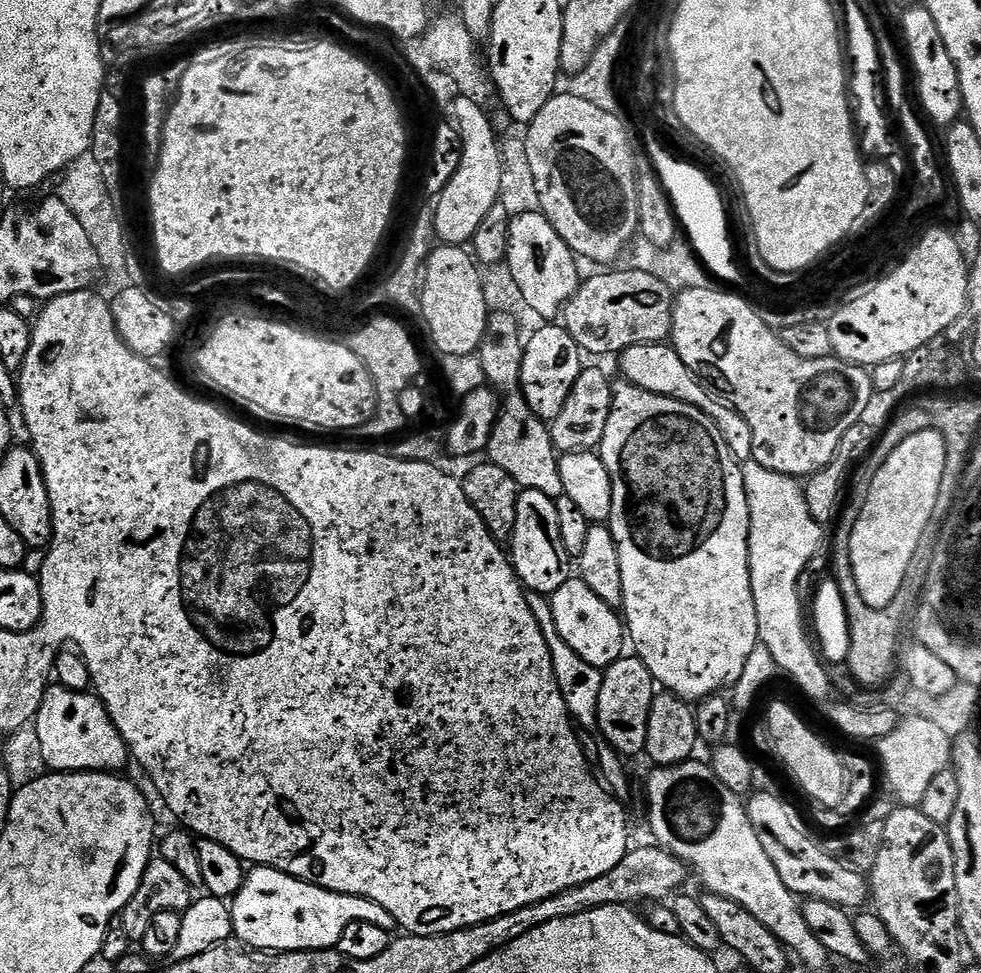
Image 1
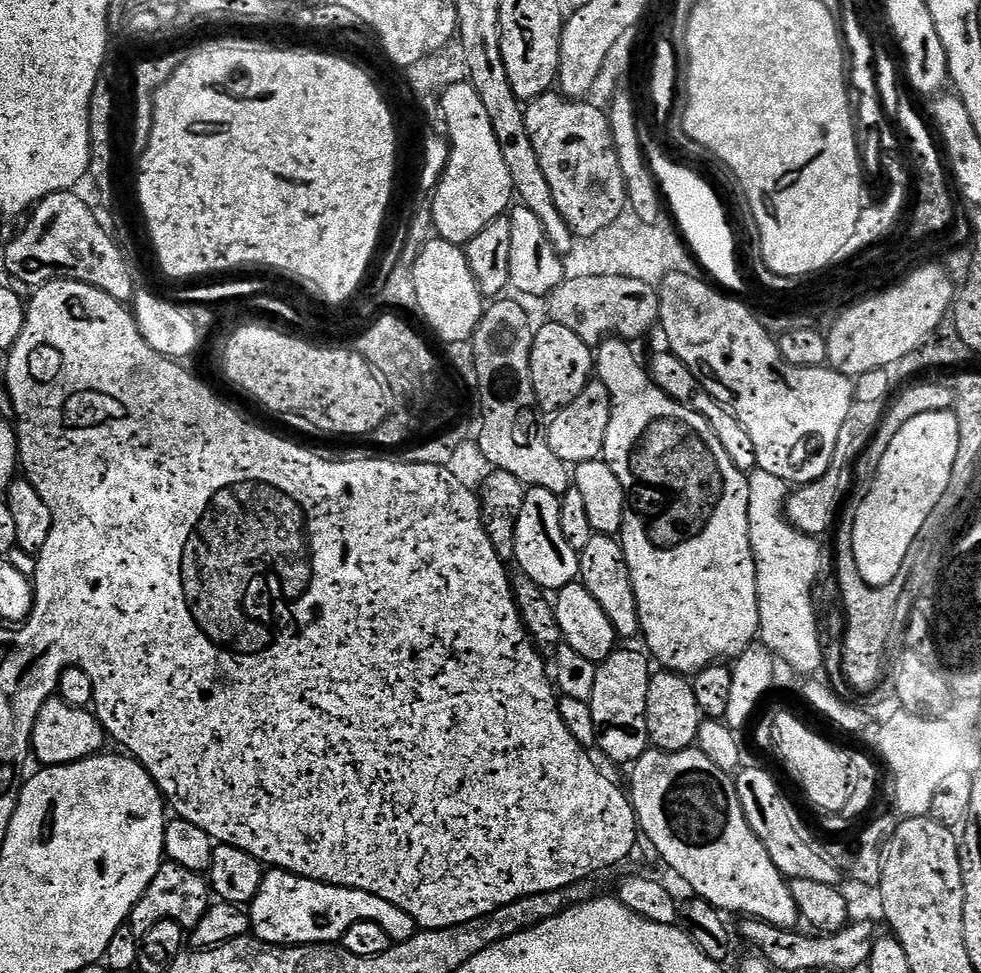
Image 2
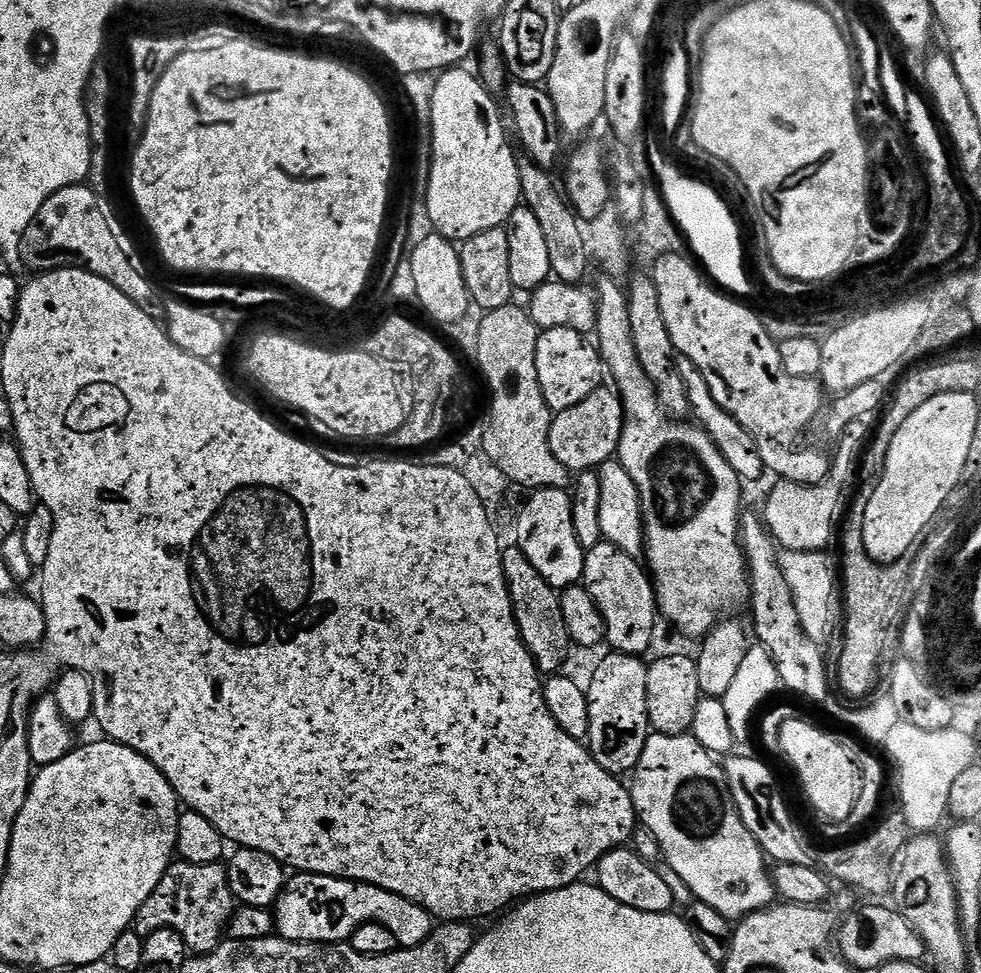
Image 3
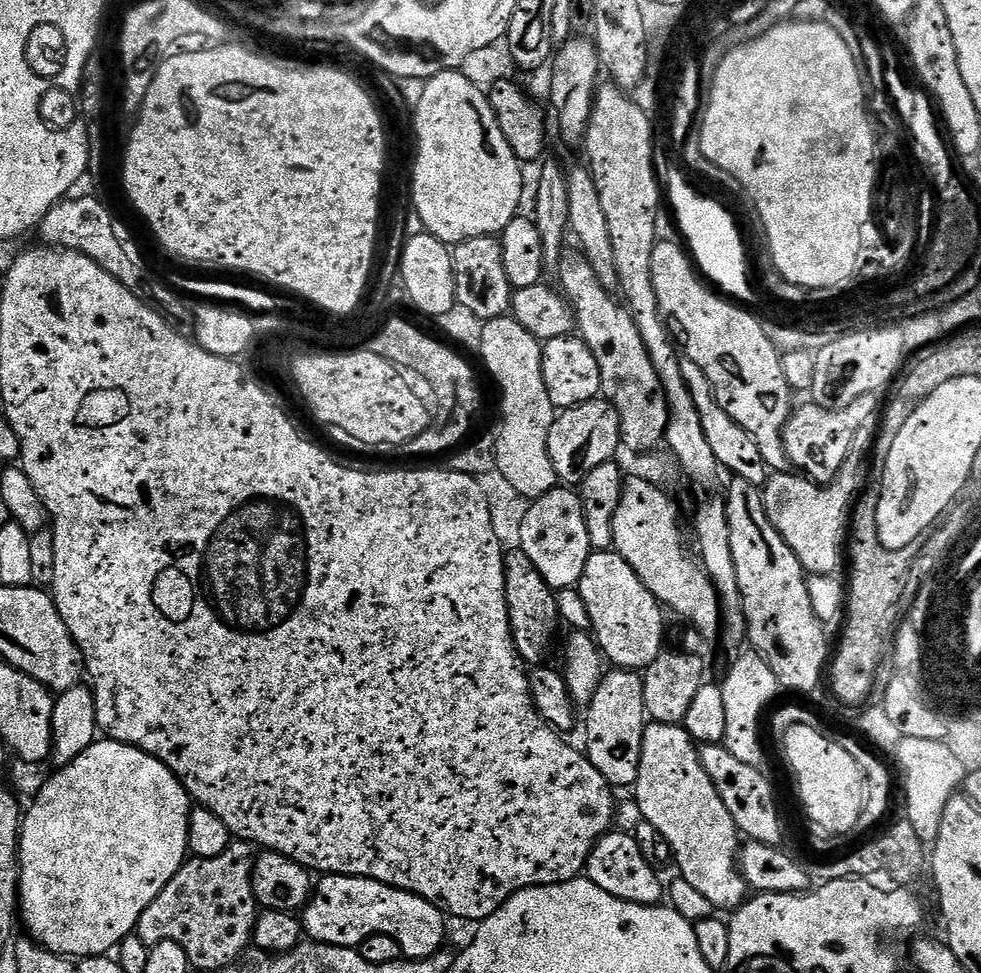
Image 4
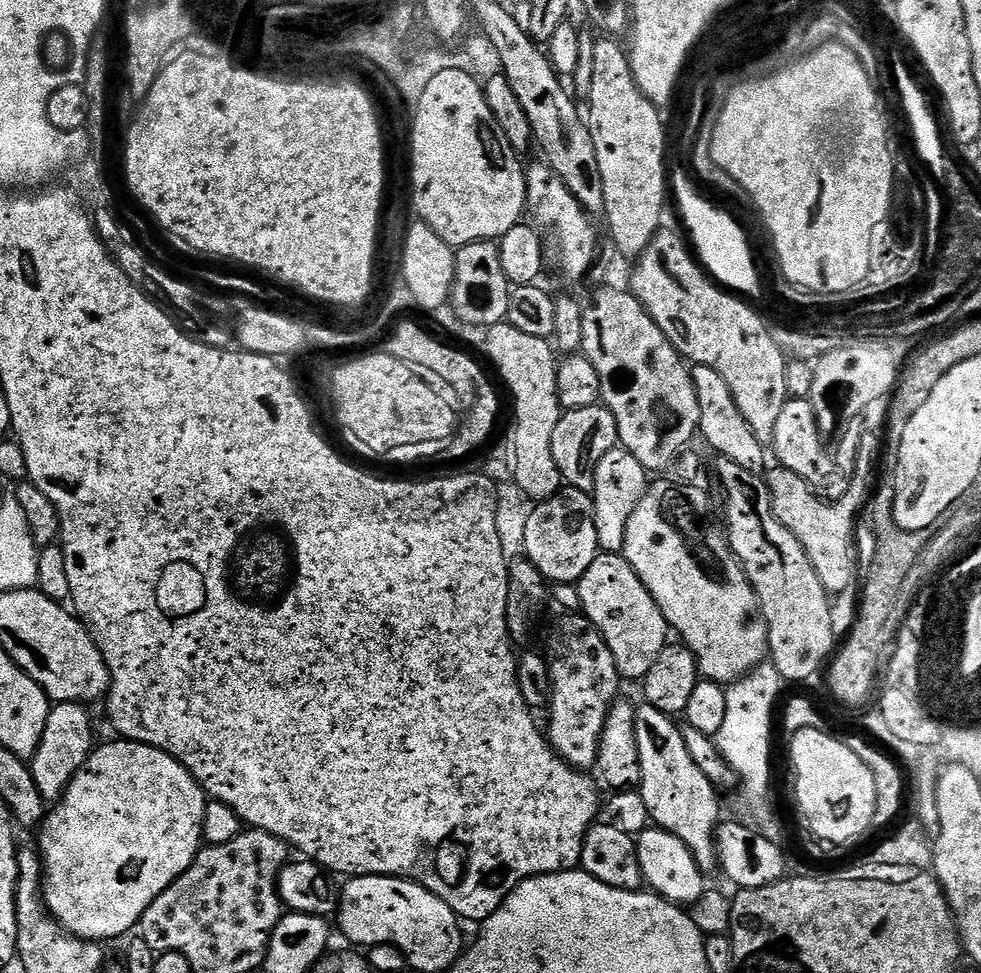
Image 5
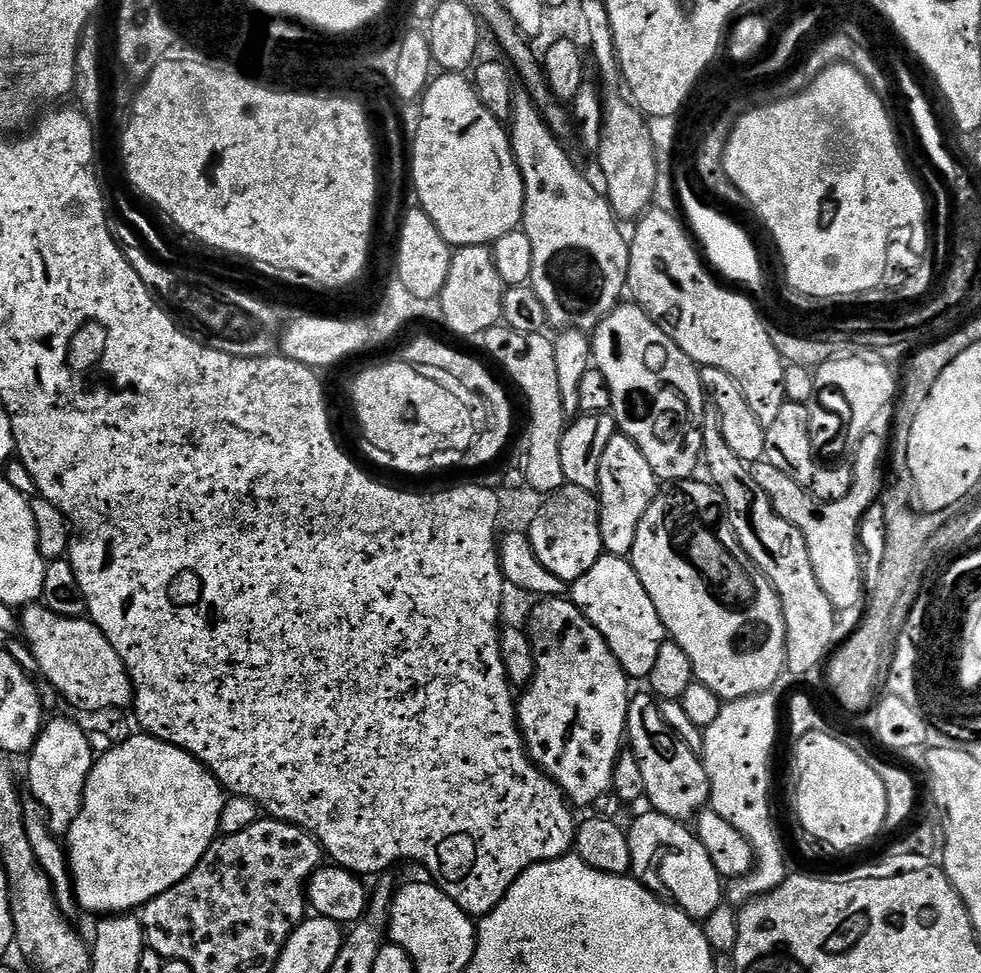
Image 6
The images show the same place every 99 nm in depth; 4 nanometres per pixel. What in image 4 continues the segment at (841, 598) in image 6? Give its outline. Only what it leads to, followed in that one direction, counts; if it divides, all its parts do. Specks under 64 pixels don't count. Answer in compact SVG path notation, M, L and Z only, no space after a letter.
M855 444L847 449L844 463L840 465L840 472L831 482L823 484L786 471L772 472L762 486L766 514L774 530L782 534L786 546L794 550L805 573L812 576L831 576L839 573L840 563L845 563L846 560L850 513L865 483L866 448L864 452L862 445Z

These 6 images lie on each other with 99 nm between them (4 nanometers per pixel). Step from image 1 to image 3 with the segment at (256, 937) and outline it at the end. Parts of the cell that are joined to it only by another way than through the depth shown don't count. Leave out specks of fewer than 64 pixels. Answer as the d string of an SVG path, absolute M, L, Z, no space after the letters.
M301 872L293 877L285 883L284 892L274 905L274 928L283 940L338 944L351 941L356 929L370 923L386 926L402 948L413 948L430 938L434 917L422 905L398 894L390 894L378 886L357 884L355 880L339 880L313 872Z

